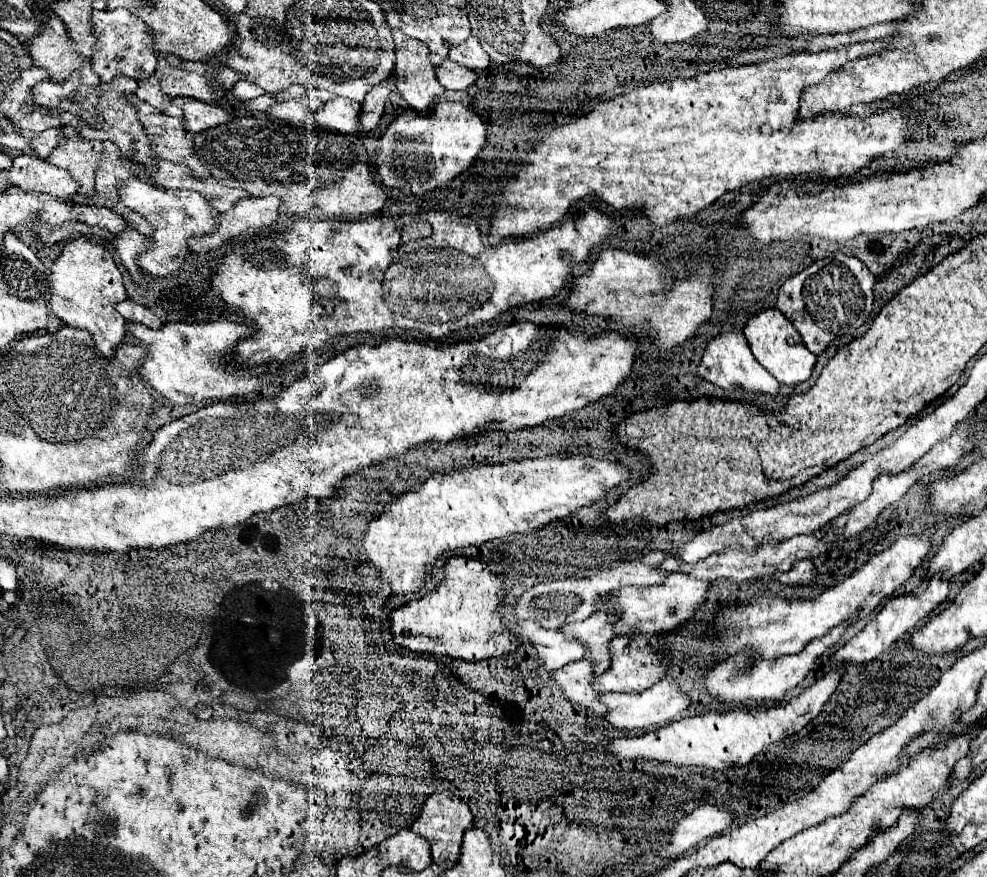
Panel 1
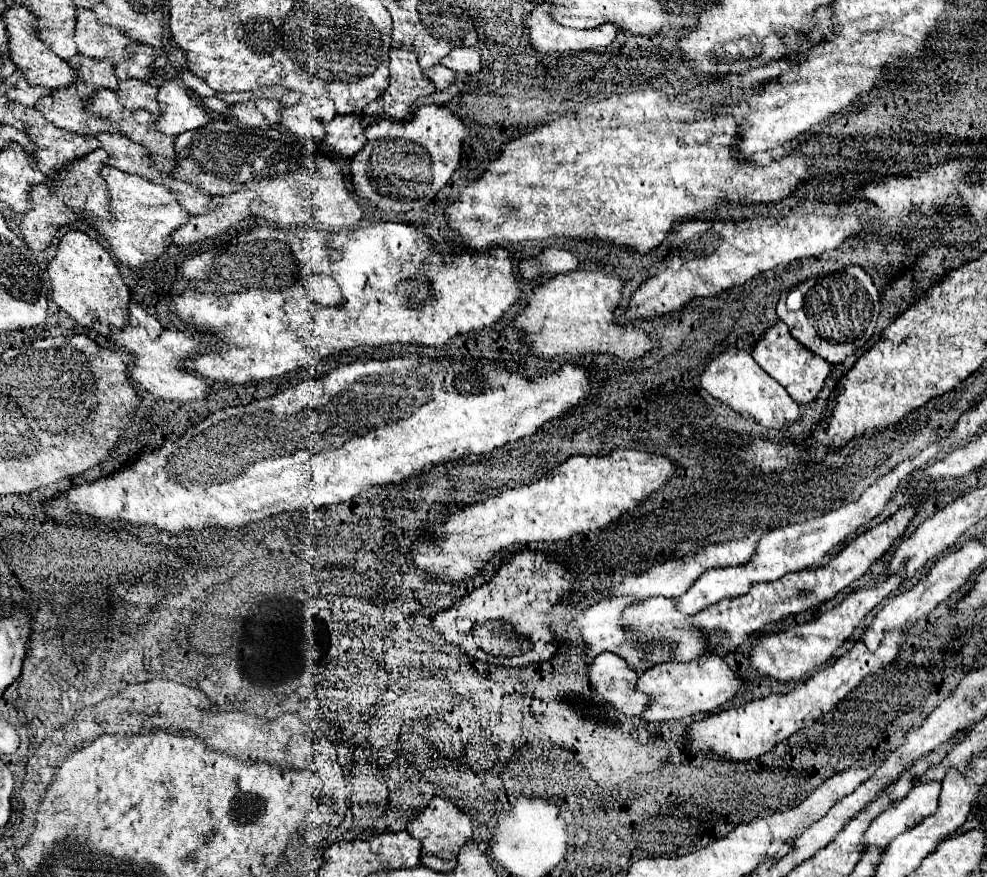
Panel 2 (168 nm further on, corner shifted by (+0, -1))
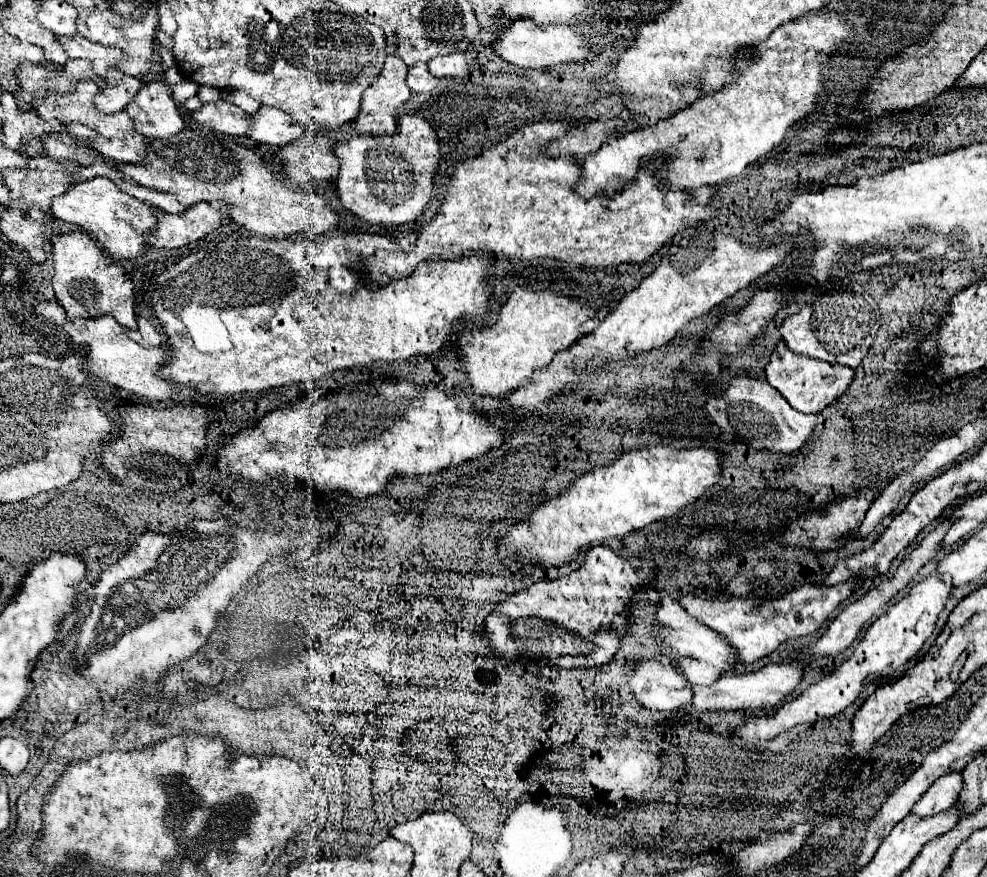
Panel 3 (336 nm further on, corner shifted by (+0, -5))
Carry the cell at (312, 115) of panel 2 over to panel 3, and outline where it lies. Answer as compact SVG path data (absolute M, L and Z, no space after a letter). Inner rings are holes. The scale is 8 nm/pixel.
M262 107L254 115L254 123L252 123L252 129L248 135L254 137L256 141L282 147L282 145L288 145L294 139L298 139L304 133L304 129L306 127L302 123L296 123L290 115L284 115L284 111L272 109L272 107Z

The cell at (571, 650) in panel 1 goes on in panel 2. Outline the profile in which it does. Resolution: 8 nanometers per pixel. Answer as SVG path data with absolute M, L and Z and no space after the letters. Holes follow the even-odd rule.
M620 597L620 599L606 599L606 601L600 601L596 605L588 605L584 611L582 611L582 619L580 619L580 627L582 627L582 637L588 645L588 655L594 657L602 651L612 651L624 659L628 659L628 663L636 669L638 675L646 673L650 667L658 665L658 663L666 663L672 659L672 653L676 649L676 643L668 643L668 641L658 641L658 639L644 639L640 643L640 639L632 633L626 631L626 627L622 625L622 611L630 605L634 605L636 601L632 597ZM646 649L650 649L650 655L644 657Z

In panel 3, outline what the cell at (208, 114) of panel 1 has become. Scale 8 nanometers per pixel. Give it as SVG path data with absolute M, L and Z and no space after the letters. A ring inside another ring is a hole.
M162 81L146 83L124 111L130 115L136 131L144 137L166 139L186 127L176 103L172 101L170 87Z

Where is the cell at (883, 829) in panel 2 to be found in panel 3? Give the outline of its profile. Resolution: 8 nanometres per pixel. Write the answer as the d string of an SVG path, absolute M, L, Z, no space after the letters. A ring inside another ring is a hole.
M950 773L942 775L936 779L936 783L930 785L930 789L920 797L920 801L912 807L910 815L916 817L932 817L938 815L946 809L950 809L962 791L962 777L960 773Z

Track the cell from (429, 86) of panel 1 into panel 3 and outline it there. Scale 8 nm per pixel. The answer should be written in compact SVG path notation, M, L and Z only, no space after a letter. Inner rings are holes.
M386 57L382 75L376 79L376 83L372 83L364 91L360 115L354 119L358 133L364 133L364 135L392 135L396 131L396 109L402 107L412 97L412 89L406 85L406 75L408 75L408 65L404 65L402 59Z

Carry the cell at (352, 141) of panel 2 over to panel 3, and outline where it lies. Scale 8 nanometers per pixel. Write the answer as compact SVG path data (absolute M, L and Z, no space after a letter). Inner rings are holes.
M324 135L304 137L282 151L286 177L300 187L316 187L320 181L334 179L338 175L336 141Z

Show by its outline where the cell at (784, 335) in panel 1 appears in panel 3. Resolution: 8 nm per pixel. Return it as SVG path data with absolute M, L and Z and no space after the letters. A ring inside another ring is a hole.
M784 341L776 345L766 365L766 381L782 393L782 397L800 413L820 413L826 405L830 405L836 397L840 397L848 383L854 377L854 369L844 365L832 365L818 359L808 359L804 355L796 355L786 347Z

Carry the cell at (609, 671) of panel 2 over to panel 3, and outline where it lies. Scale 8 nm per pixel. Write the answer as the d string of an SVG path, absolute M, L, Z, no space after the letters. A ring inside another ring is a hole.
M668 659L636 661L628 673L628 687L644 709L672 711L692 699L690 683L676 673Z

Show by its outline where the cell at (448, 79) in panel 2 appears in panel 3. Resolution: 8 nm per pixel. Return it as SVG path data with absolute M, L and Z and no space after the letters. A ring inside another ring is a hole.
M416 63L410 67L408 71L408 87L412 87L414 93L430 93L436 85L438 85L440 79L432 77L432 73L428 71L428 65L426 63Z

